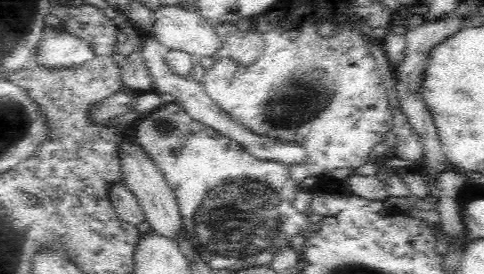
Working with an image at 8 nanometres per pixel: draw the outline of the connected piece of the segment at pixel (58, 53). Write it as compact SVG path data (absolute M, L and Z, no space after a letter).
M46 29L32 61L44 68L74 67L96 56L92 45L81 37Z

